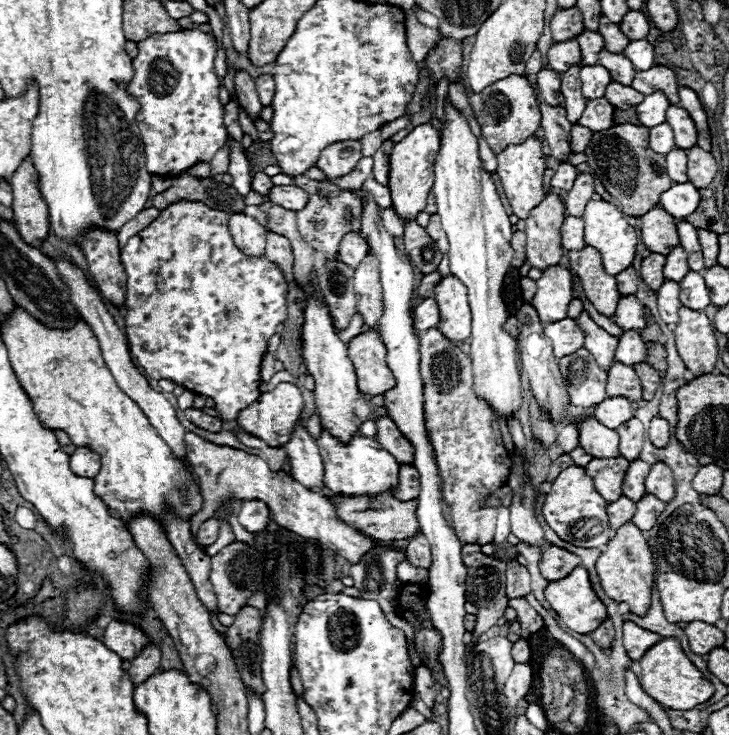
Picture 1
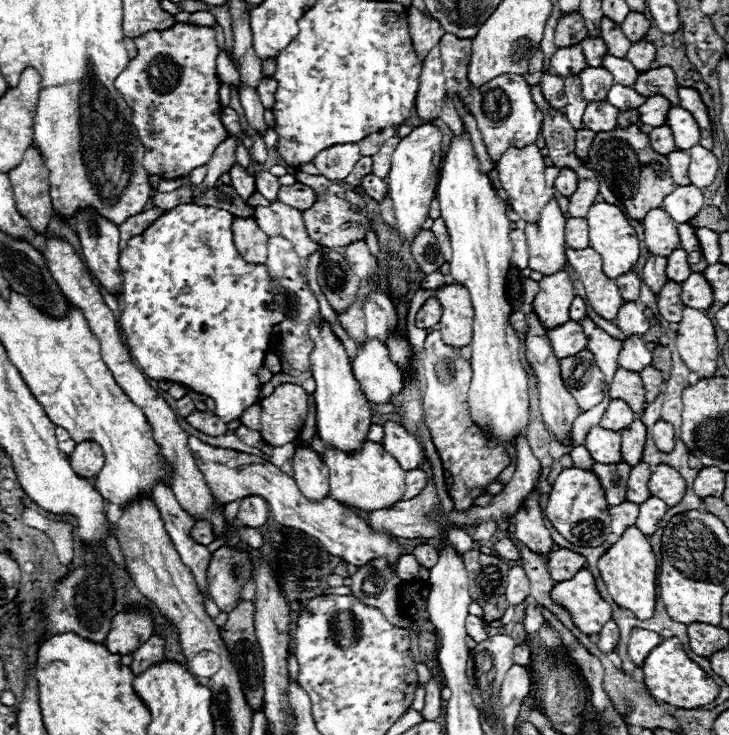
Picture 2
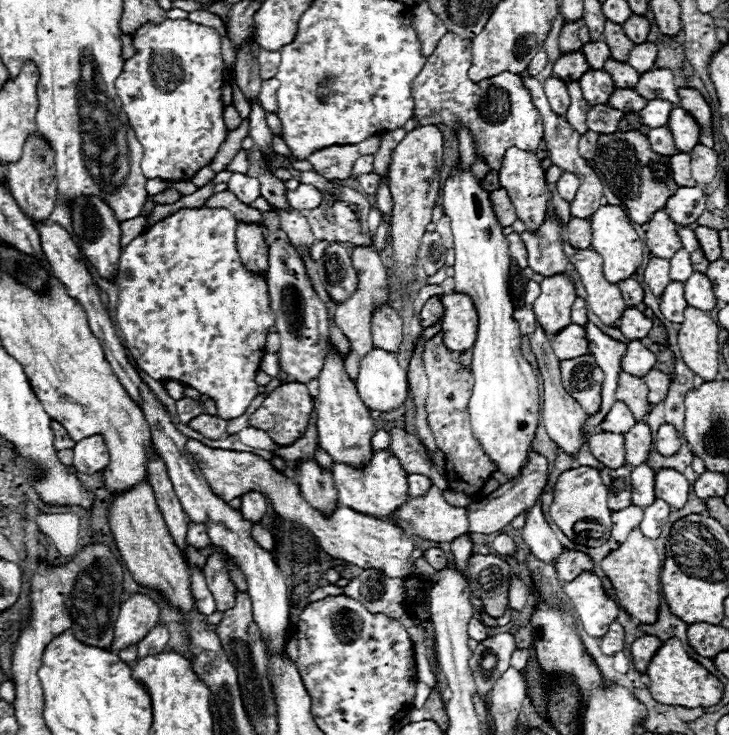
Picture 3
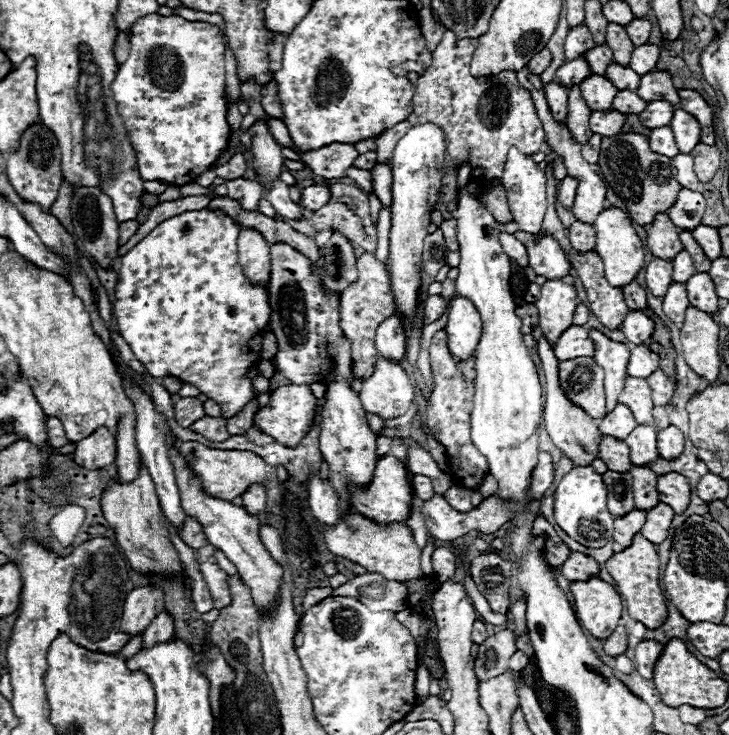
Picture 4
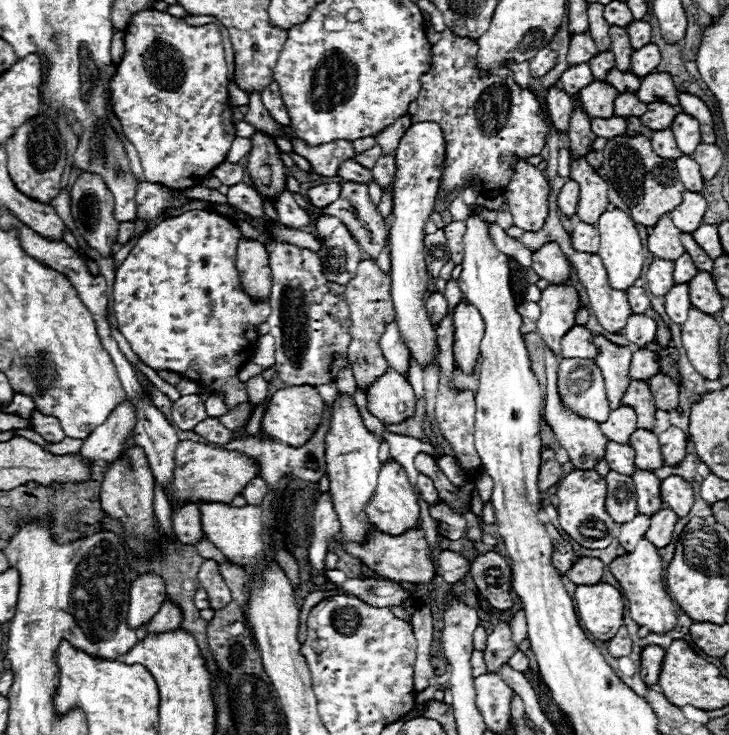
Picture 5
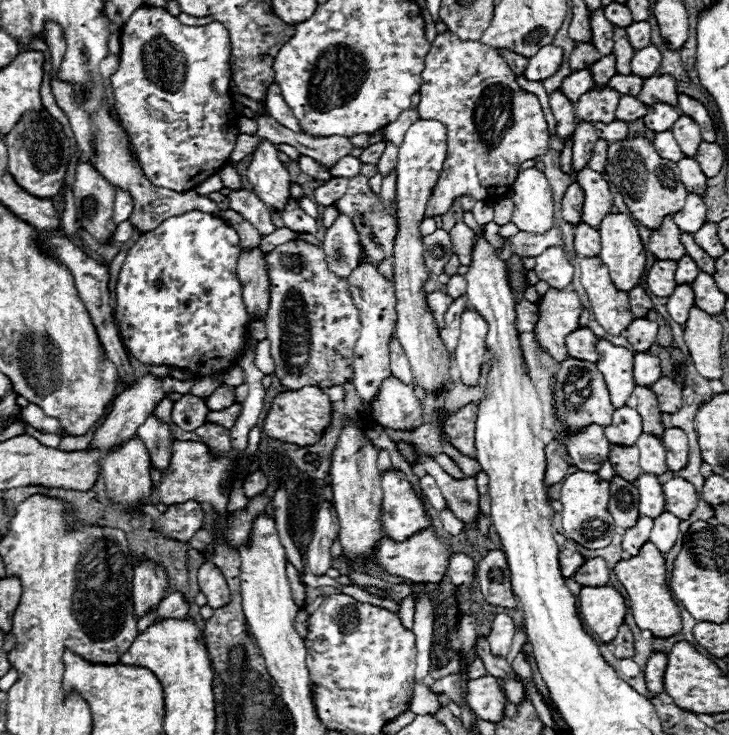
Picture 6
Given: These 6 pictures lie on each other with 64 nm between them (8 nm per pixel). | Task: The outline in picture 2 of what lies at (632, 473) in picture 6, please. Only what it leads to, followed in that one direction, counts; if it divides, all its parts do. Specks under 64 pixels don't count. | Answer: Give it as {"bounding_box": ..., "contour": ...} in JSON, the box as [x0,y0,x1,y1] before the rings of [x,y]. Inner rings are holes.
{"bounding_box":[584,426,622,464],"contour":[[[592,426],[586,434],[584,446],[596,462],[616,464],[622,460],[620,442],[622,442],[620,432],[612,432],[612,430],[606,430],[600,426]]]}

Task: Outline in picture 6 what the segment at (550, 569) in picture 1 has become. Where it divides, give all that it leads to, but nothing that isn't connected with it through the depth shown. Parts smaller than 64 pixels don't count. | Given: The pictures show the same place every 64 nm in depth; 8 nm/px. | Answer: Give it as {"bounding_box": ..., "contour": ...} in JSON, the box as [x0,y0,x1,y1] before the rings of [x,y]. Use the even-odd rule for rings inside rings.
{"bounding_box":[572,558,610,586],"contour":[[[588,558],[572,576],[580,586],[606,586],[610,568],[604,558]]]}

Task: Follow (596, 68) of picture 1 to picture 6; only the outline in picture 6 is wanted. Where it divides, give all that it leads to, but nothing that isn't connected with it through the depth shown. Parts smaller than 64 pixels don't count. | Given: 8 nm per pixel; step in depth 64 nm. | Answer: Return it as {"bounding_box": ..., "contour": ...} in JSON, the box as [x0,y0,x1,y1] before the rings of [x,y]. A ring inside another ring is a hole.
{"bounding_box":[574,86,620,124],"contour":[[[608,86],[588,90],[574,104],[576,120],[586,120],[592,124],[594,122],[606,122],[606,124],[612,122],[616,106],[618,106],[618,98],[620,98],[620,94]]]}

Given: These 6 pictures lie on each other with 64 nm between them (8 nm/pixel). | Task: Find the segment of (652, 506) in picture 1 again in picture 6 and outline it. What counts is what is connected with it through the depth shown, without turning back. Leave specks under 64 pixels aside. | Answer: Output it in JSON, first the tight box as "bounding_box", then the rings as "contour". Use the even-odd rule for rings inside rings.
{"bounding_box":[648,512,680,552],"contour":[[[662,512],[658,518],[654,518],[654,526],[652,526],[648,540],[660,552],[668,552],[678,540],[678,524],[680,524],[680,520],[676,516],[672,516],[672,512]]]}

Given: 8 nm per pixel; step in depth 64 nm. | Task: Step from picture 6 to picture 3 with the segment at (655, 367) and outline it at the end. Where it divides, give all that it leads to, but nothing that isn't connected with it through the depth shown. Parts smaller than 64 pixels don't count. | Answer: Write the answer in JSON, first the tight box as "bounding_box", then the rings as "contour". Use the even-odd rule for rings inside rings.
{"bounding_box":[622,340,656,376],"contour":[[[630,340],[626,344],[626,354],[622,356],[622,370],[632,374],[632,376],[644,376],[648,370],[652,370],[656,364],[656,356],[640,342],[640,340]]]}

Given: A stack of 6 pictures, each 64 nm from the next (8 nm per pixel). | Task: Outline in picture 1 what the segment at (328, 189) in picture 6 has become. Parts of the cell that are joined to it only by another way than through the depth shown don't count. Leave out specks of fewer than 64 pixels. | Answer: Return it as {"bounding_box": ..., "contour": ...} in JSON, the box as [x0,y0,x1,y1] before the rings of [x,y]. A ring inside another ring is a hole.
{"bounding_box":[266,186,308,210],"contour":[[[274,186],[268,190],[266,200],[286,210],[302,210],[308,202],[308,194],[296,186]]]}

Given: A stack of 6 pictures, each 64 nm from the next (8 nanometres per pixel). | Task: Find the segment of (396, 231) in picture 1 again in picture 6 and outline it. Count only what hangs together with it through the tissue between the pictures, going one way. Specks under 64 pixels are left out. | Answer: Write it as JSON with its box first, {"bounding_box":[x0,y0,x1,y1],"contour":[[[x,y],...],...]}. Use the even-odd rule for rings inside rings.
{"bounding_box":[376,144,398,176],"contour":[[[386,144],[386,150],[384,150],[384,154],[380,156],[380,160],[376,164],[378,174],[388,176],[396,168],[396,156],[398,156],[398,148],[392,146],[392,144]]]}

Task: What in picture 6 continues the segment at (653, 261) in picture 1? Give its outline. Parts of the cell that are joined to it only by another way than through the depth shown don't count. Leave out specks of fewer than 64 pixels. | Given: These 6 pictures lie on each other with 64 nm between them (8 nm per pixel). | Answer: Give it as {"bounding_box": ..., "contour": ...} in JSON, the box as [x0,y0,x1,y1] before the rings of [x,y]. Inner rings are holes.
{"bounding_box":[646,260,676,298],"contour":[[[656,260],[646,272],[646,286],[654,296],[668,298],[676,288],[676,262],[674,260]]]}

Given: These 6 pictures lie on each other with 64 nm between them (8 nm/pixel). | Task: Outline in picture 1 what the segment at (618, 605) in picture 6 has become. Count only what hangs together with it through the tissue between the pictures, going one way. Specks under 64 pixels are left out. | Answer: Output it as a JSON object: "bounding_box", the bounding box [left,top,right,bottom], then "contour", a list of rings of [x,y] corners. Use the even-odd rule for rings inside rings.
{"bounding_box":[544,566,608,634],"contour":[[[576,566],[566,578],[548,582],[544,596],[560,622],[574,632],[588,634],[608,618],[606,606],[596,596],[588,572],[582,566]]]}

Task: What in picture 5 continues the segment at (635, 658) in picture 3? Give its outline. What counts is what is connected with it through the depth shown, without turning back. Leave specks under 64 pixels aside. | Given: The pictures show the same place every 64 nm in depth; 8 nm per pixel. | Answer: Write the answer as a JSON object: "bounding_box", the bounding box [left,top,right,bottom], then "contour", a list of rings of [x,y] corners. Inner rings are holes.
{"bounding_box":[640,644,664,684],"contour":[[[648,644],[644,646],[642,654],[640,654],[640,676],[646,684],[658,684],[658,674],[660,674],[660,666],[664,660],[664,648],[656,646],[656,644]]]}

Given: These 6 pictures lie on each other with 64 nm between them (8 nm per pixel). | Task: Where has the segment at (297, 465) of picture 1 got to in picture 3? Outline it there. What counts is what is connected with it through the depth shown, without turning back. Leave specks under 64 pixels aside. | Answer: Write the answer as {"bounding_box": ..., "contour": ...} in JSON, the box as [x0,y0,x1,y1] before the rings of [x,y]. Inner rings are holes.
{"bounding_box":[298,460,338,514],"contour":[[[304,460],[298,464],[298,476],[304,500],[322,514],[330,514],[338,502],[330,470],[324,470],[316,460]]]}

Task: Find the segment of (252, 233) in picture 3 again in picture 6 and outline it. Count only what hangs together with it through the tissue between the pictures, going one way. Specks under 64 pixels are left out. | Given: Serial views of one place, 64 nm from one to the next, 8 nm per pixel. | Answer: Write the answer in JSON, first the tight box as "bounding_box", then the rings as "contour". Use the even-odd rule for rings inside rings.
{"bounding_box":[238,246,270,320],"contour":[[[258,246],[240,252],[238,280],[242,284],[242,296],[248,312],[256,314],[258,320],[264,320],[270,300],[270,280],[266,270],[266,256]]]}

